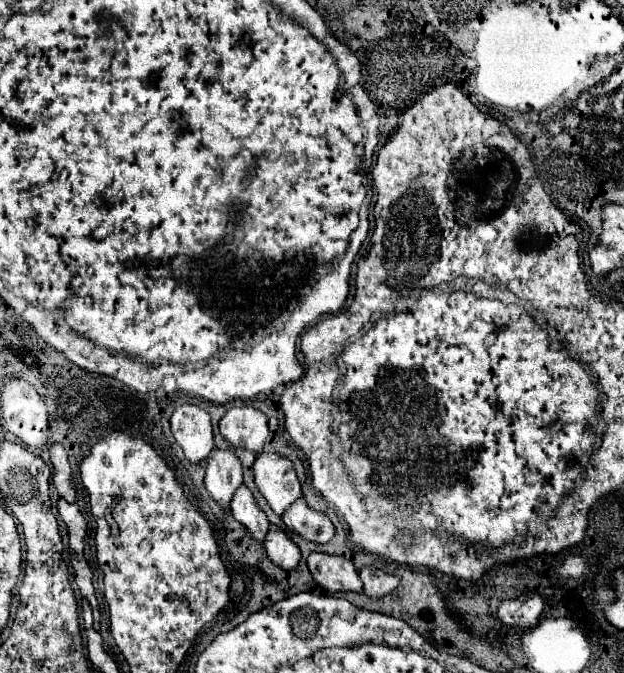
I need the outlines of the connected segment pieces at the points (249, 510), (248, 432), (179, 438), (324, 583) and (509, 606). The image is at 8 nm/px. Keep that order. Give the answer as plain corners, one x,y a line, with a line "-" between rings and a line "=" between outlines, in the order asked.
245,485
235,493
235,499
231,501
231,513
241,525
245,525
245,529
249,531
249,535
257,543
265,541
265,537
269,533
269,519
257,507
257,503
253,501
251,491
=
233,407
219,421
221,435
233,445
259,455
269,435
267,417
253,407
=
181,405
171,417
171,431
189,463
197,465
213,451
211,417
197,405
=
311,553
307,559
307,565
309,565
309,571
311,571
315,583
327,593
337,593
337,591
361,593
363,591
357,569
353,567
351,559
347,559
347,557
=
539,595
503,601
499,605
499,621
511,627
535,627
543,612
544,603

